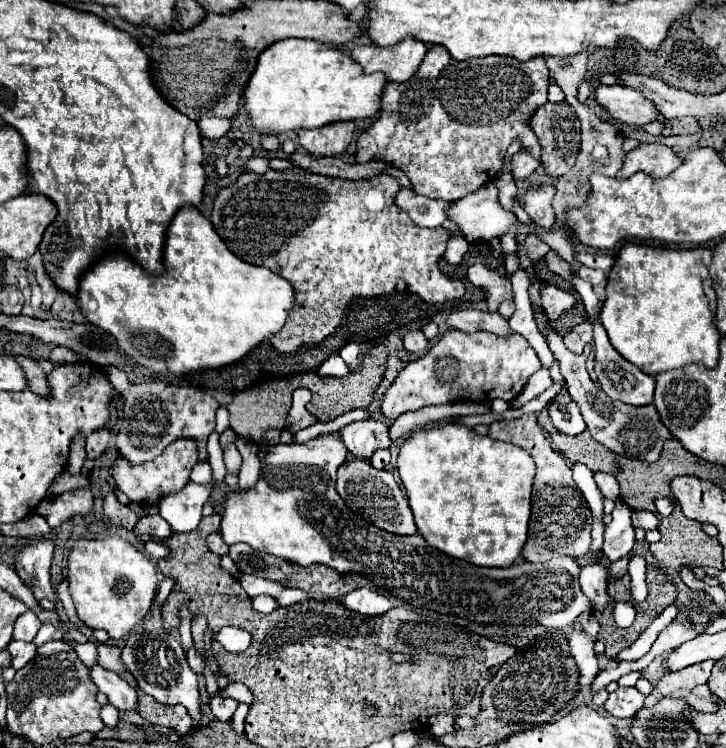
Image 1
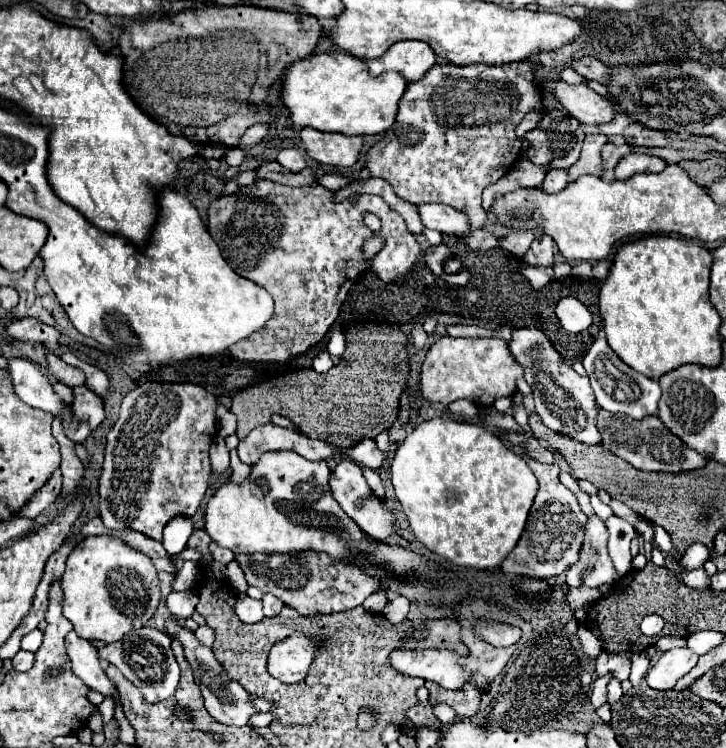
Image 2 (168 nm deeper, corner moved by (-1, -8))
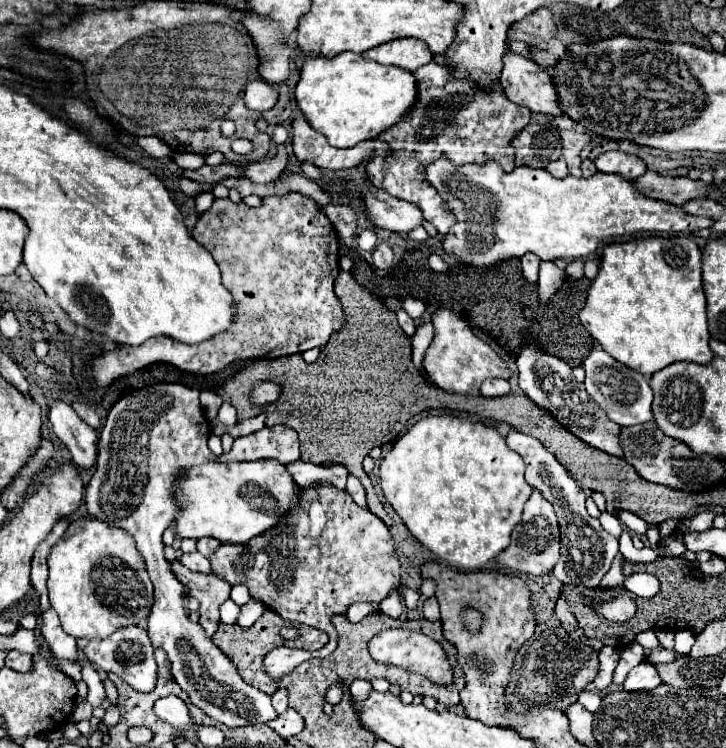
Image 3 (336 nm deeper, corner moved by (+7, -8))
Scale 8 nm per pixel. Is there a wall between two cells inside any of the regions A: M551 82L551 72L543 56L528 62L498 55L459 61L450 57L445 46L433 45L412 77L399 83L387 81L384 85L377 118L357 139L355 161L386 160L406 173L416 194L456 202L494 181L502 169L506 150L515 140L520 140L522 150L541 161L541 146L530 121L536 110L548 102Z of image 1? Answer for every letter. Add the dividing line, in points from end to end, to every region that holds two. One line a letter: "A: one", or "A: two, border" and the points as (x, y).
A: one

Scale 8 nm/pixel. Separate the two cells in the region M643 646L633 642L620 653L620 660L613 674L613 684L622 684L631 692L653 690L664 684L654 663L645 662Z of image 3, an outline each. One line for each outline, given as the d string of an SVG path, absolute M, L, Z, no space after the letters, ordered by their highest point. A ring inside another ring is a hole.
M633 642L627 648L624 648L620 653L620 660L613 674L613 684L620 685L627 679L627 676L633 668L638 664L644 663L644 650L639 642Z
M644 662L630 670L622 683L623 689L631 692L653 690L664 684L654 663Z

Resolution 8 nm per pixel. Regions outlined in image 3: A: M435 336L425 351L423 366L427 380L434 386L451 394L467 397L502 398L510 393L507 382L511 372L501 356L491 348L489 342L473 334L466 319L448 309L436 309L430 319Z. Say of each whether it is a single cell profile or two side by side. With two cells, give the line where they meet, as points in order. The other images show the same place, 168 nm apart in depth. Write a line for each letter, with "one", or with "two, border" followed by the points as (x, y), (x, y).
A: two, border (506, 380), (498, 377), (487, 379), (480, 386), (480, 394)

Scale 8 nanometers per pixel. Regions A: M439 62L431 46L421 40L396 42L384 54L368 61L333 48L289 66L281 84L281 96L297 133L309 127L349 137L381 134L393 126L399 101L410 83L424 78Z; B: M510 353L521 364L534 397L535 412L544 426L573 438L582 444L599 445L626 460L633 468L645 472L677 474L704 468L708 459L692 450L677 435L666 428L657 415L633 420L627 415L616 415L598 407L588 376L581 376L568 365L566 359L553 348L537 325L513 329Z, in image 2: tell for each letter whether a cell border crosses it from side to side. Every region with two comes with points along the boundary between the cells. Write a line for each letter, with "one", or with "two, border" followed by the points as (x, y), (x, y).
A: two, border (366, 61), (367, 69), (373, 75), (389, 69), (395, 69), (409, 83)
B: two, border (598, 407), (595, 424), (602, 443)

